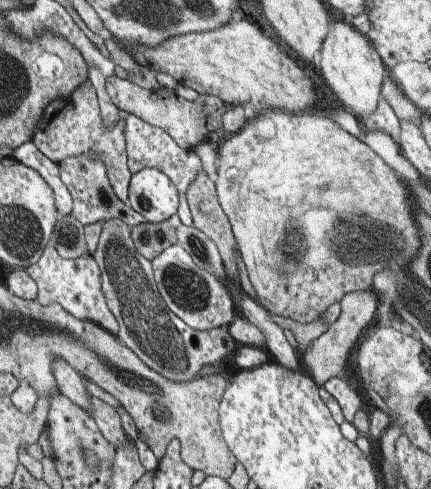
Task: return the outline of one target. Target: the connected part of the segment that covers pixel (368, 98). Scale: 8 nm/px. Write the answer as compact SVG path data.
M347 20L330 21L328 34L320 48L320 68L318 69L322 72L322 78L330 90L340 98L342 106L359 120L370 116L374 112L374 108L378 106L382 82L384 82L384 76L389 73L389 69L382 62L378 51L373 47L372 41Z

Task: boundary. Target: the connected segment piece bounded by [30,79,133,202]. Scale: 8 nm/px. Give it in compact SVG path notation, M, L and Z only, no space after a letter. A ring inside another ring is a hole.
M87 79L76 88L73 95L64 100L52 100L44 108L40 120L32 128L32 138L36 148L50 158L55 164L60 164L62 160L74 158L81 153L98 154L100 160L106 166L108 180L116 192L116 196L122 202L128 202L128 190L132 173L128 168L128 156L126 152L126 118L130 114L124 110L118 110L118 122L110 128L104 128L102 116L100 116L100 106L98 96L92 82Z

